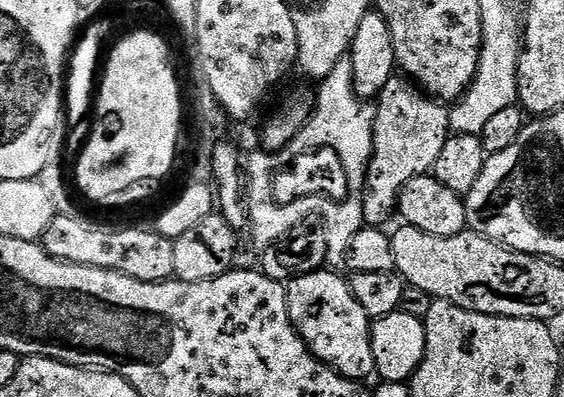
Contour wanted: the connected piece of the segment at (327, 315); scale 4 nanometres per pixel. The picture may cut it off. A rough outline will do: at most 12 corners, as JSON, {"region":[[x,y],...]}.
{"region":[[338,273],[287,281],[296,333],[347,380],[376,376],[373,317]]}

